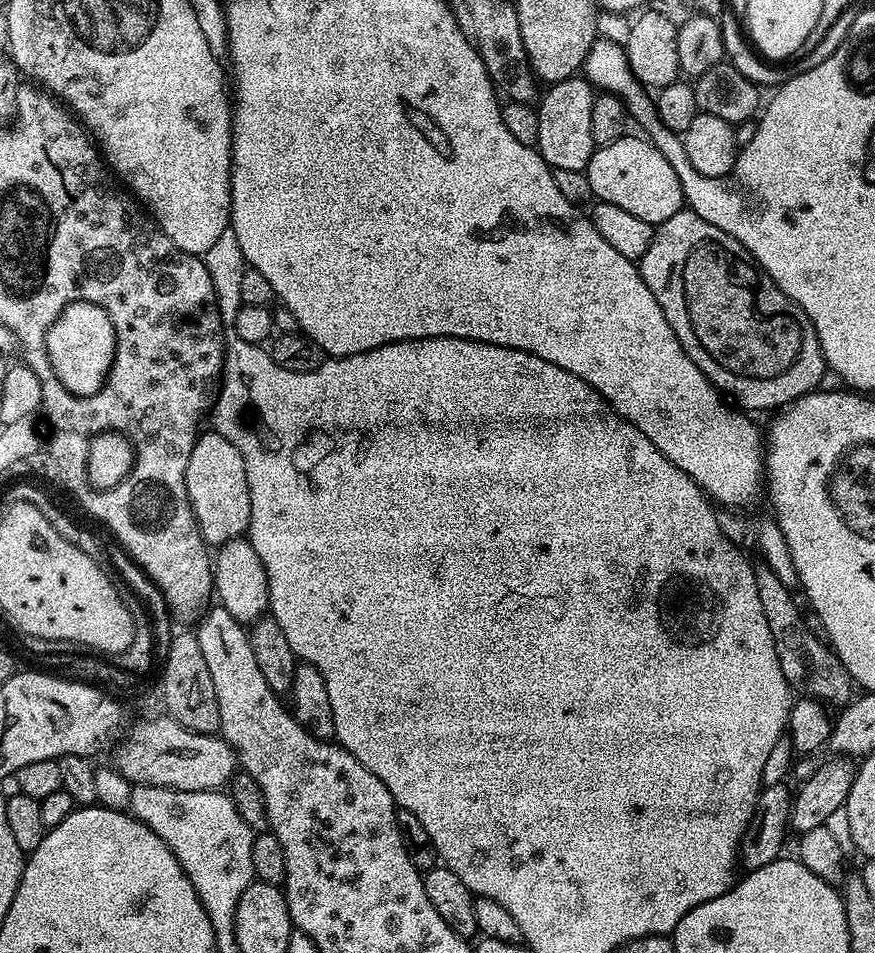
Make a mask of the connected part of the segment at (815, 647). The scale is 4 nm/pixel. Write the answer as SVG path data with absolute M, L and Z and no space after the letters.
M765 564L755 567L758 598L765 611L767 625L775 642L782 674L795 693L807 699L819 700L835 708L848 704L853 697L854 681L845 666L827 643L822 643L810 633L803 611L794 602L791 589L782 584L778 576Z

